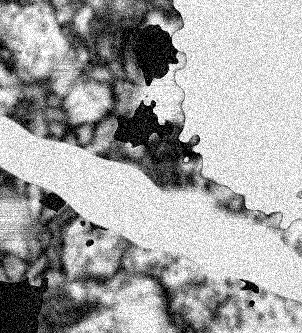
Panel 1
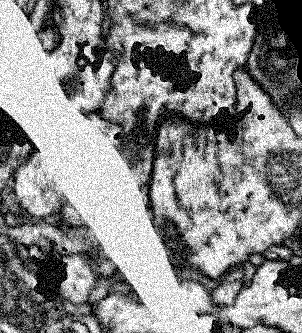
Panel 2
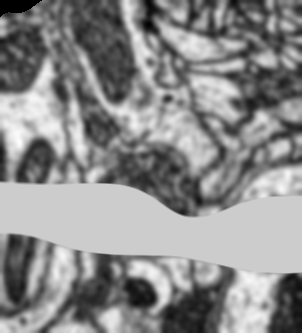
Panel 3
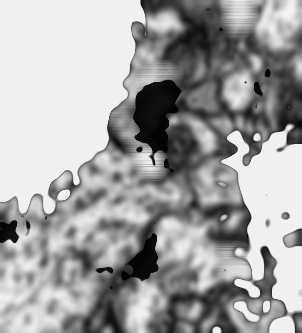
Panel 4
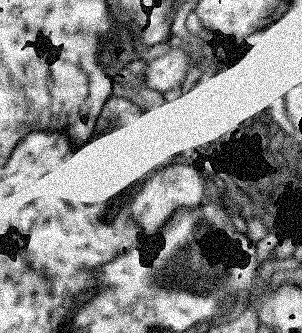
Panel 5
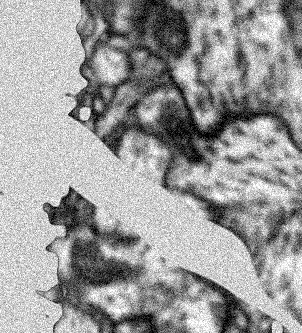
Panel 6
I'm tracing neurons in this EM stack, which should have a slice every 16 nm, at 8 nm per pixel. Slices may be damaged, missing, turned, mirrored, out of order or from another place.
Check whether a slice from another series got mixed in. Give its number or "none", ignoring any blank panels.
3

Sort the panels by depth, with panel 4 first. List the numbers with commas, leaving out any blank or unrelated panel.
4, 1, 6, 5, 2

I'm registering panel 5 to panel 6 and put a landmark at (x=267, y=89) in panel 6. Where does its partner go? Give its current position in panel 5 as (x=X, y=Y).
(x=31, y=106)

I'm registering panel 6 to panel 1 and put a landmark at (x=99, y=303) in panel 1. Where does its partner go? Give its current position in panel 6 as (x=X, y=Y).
(x=125, y=267)

